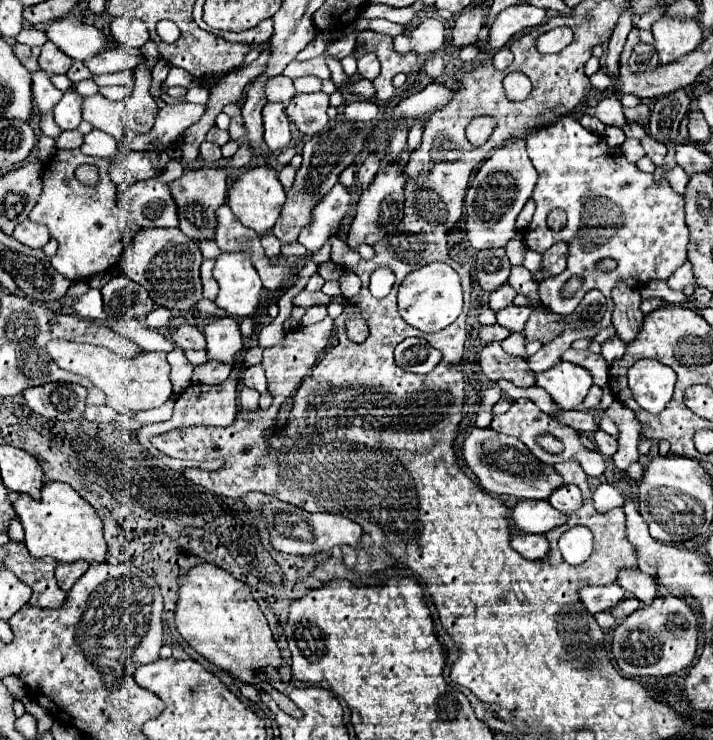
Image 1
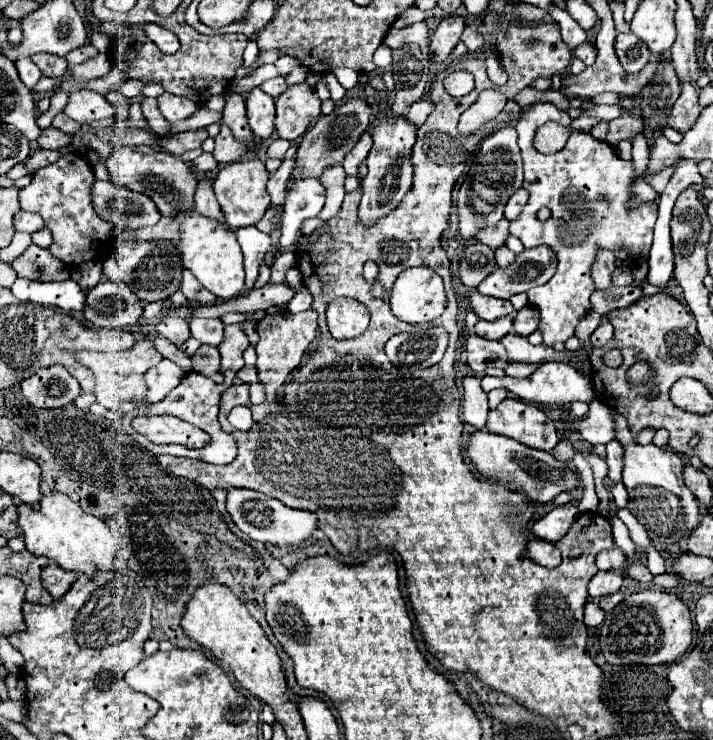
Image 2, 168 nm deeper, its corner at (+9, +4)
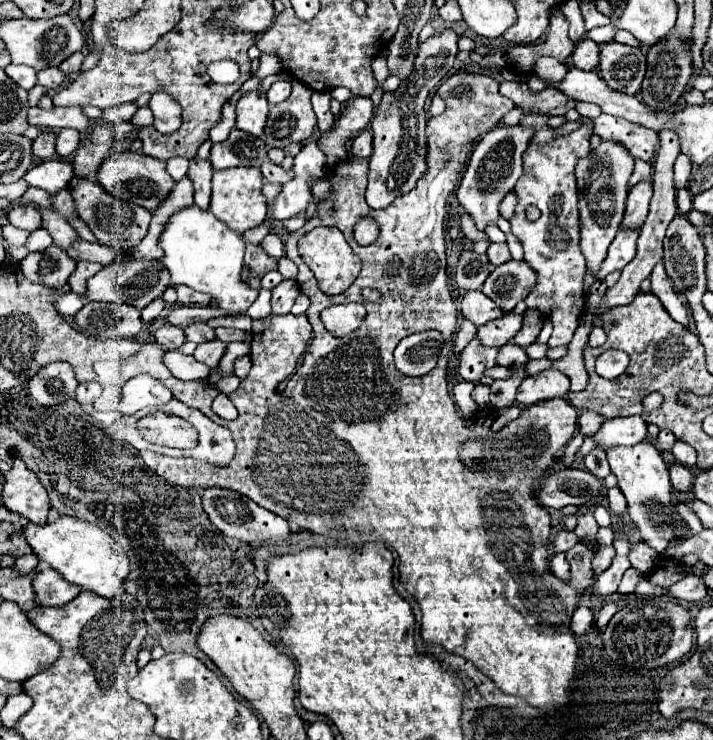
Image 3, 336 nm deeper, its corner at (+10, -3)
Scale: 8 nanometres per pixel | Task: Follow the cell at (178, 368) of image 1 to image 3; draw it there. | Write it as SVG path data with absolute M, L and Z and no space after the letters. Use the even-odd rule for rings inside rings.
M138 374L126 382L122 390L122 414L136 414L146 406L164 406L172 400L172 392L150 374Z

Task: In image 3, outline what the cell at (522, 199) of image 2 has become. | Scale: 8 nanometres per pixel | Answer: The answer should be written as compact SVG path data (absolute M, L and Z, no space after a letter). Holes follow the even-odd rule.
M508 194L506 198L502 198L502 202L500 202L500 214L502 214L506 220L512 218L514 208L516 208L516 194Z

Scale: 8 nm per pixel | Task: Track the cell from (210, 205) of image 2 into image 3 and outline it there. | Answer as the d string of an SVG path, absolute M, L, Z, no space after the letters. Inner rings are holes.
M200 158L190 160L190 168L186 176L192 180L192 186L194 186L194 204L202 210L208 210L210 206L212 172L214 170L210 166L210 160L200 160Z

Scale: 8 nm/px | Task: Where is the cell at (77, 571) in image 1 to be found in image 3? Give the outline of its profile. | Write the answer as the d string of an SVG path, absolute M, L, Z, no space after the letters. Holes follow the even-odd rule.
M50 568L36 572L32 588L36 594L38 606L64 606L66 602L74 600L82 590L80 586L74 586L62 580L62 576Z

